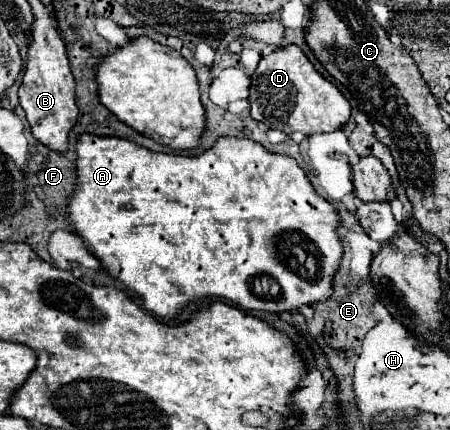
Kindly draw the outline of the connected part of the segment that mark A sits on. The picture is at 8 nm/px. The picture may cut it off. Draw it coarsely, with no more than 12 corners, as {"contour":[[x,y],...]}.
{"contour":[[221,137],[77,141],[69,223],[175,319],[333,295],[337,209]]}

